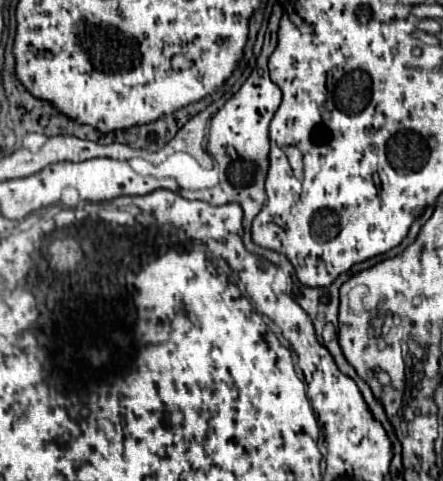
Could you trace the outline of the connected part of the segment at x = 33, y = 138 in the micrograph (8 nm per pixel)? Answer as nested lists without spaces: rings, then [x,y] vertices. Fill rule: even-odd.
[[[28,132],[24,136],[24,148],[30,150],[32,154],[36,154],[46,144],[48,138],[54,138],[54,136],[46,136],[44,132]]]

